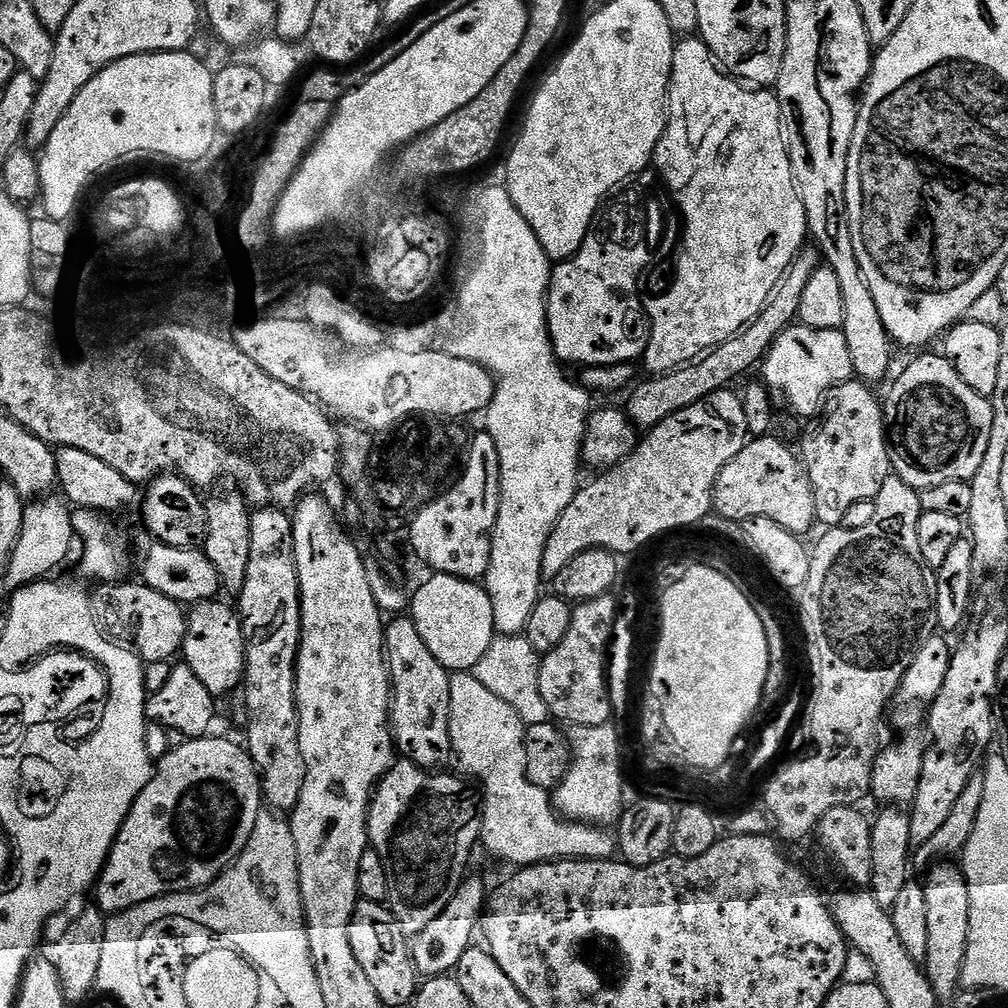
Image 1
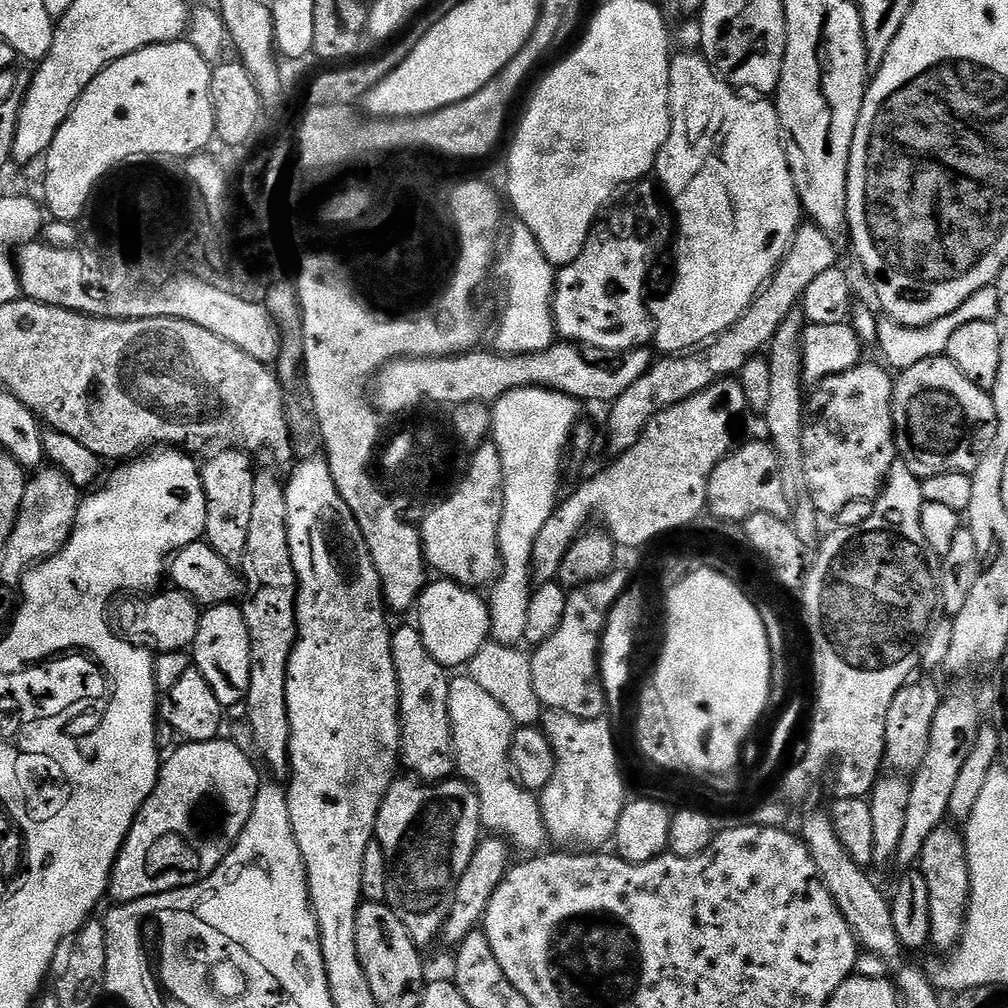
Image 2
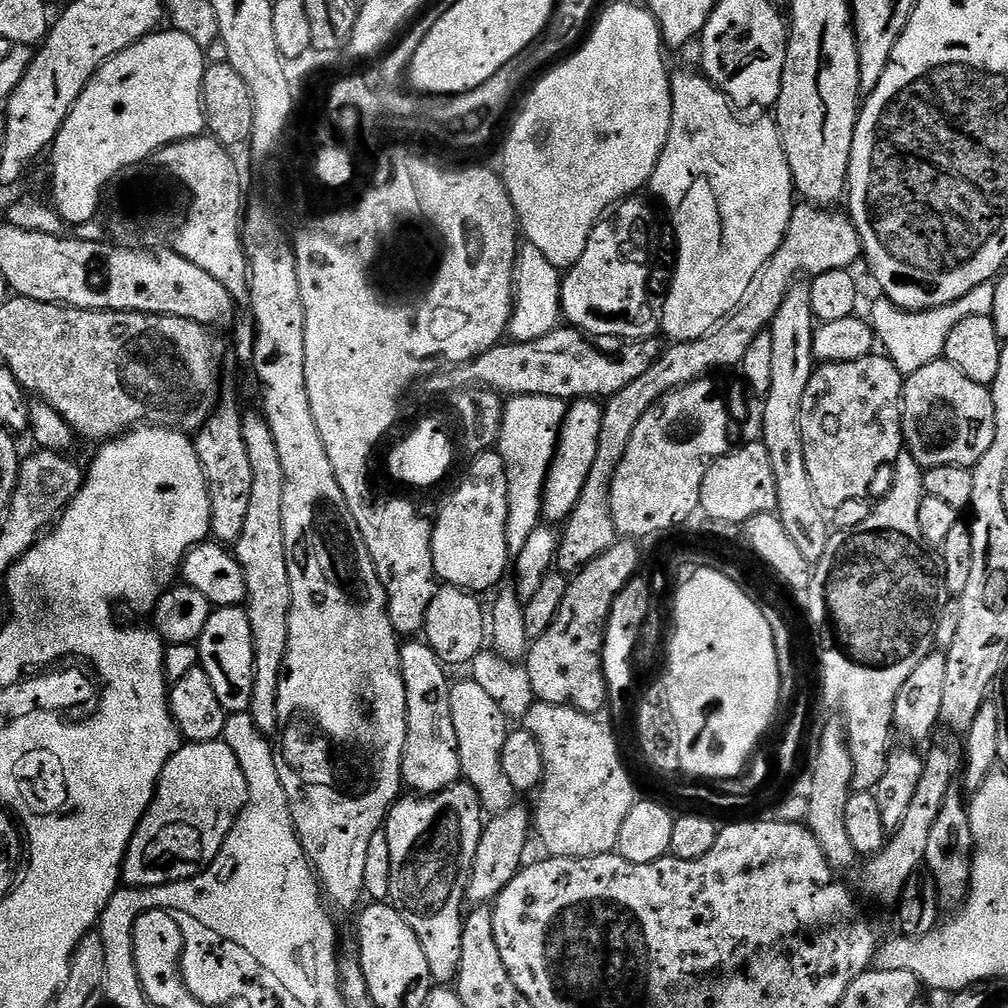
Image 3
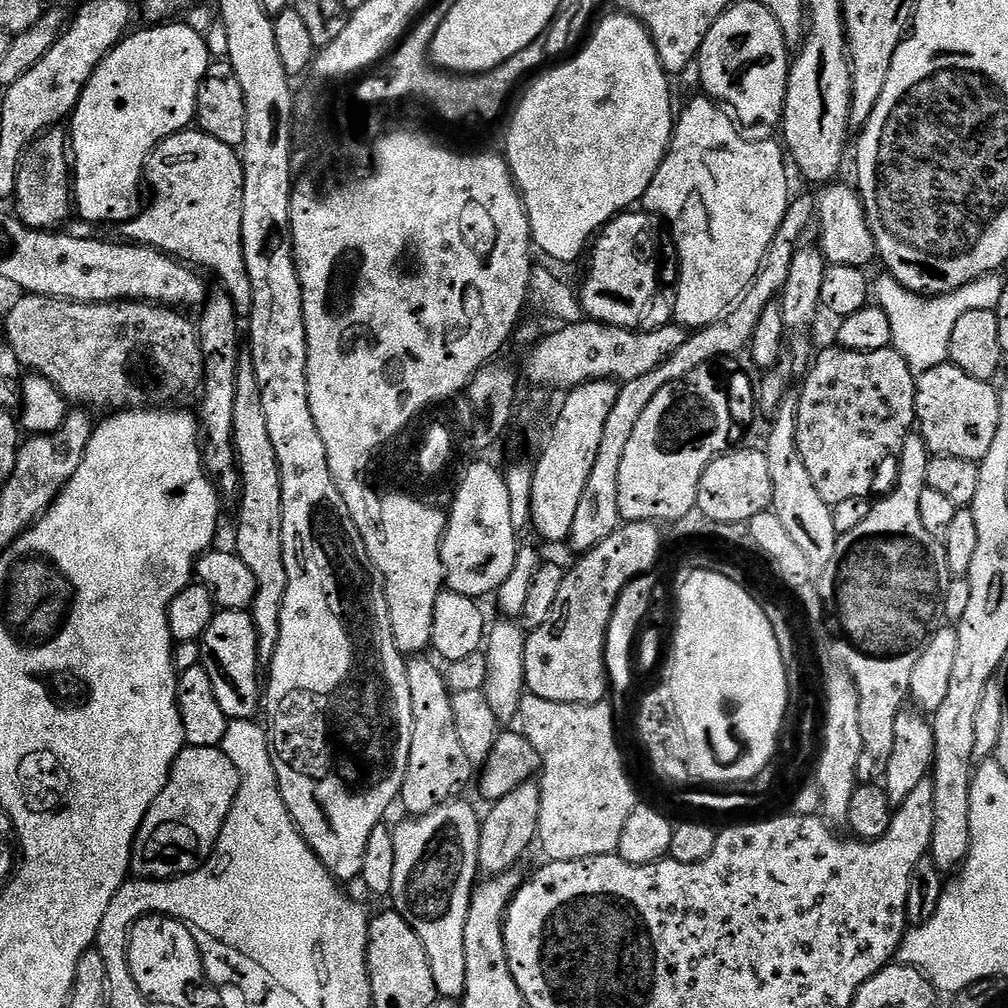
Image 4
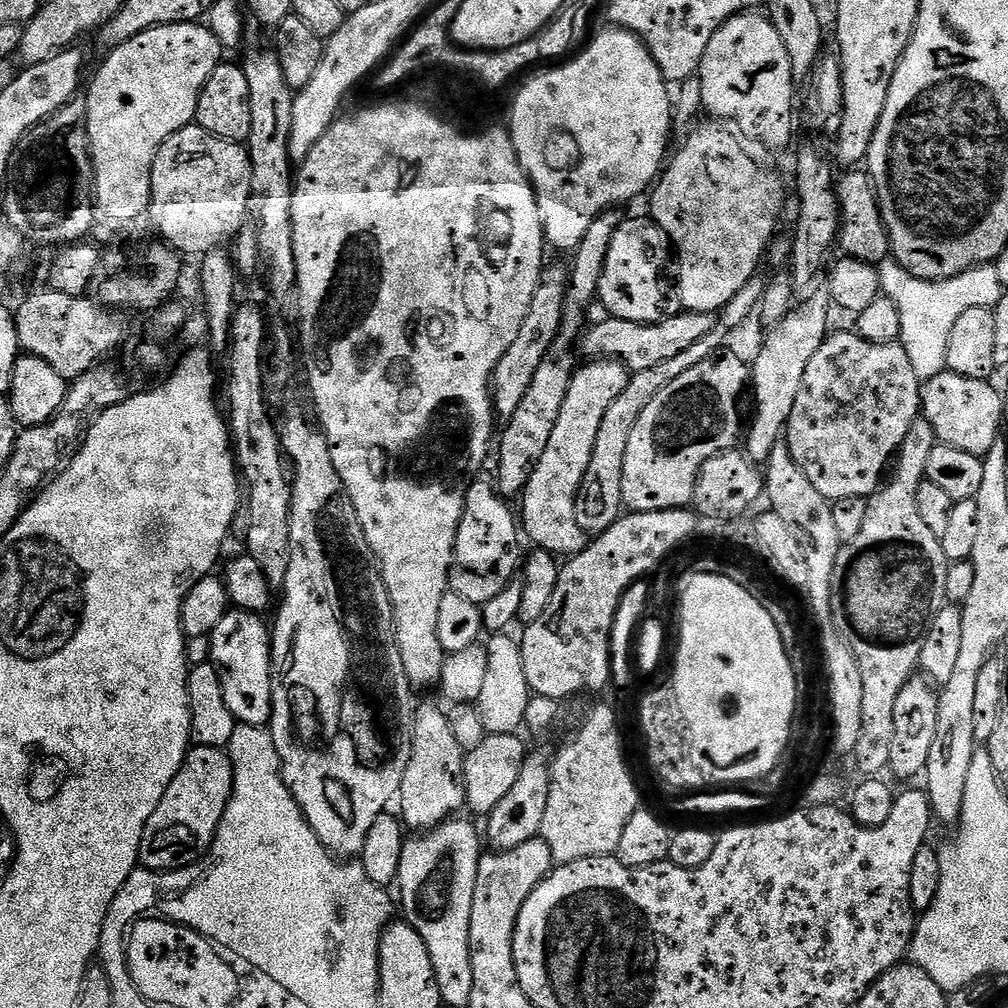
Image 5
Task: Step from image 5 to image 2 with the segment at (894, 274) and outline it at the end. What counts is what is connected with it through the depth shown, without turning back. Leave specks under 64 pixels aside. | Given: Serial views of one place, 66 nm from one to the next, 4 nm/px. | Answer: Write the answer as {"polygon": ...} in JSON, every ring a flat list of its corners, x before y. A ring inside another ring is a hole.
{"polygon":[[995,286,983,288,978,290,978,294,968,298,958,310,954,310,954,314,950,314,946,318,938,318,938,322,930,322,924,328,907,328,905,324,900,324,897,320,881,319,876,335,876,344,878,349,880,348,881,354,885,356,883,359,889,369,903,370,914,366,914,362,922,362,926,358,945,355,950,342,950,334,954,330,958,330,958,326,971,320,995,321,999,316,998,290]]}

